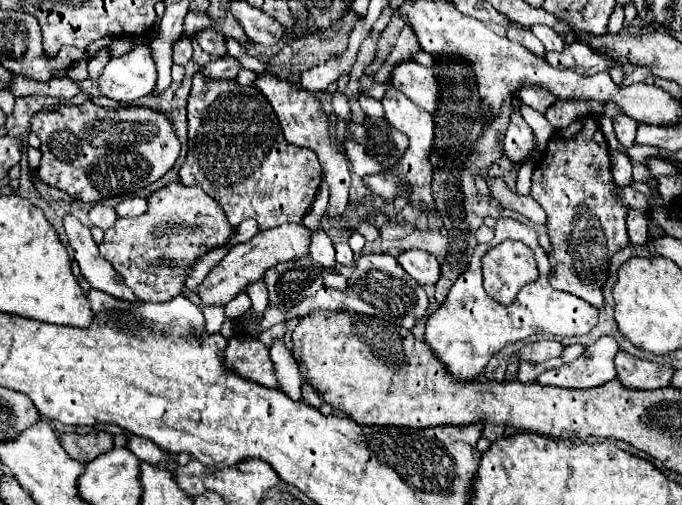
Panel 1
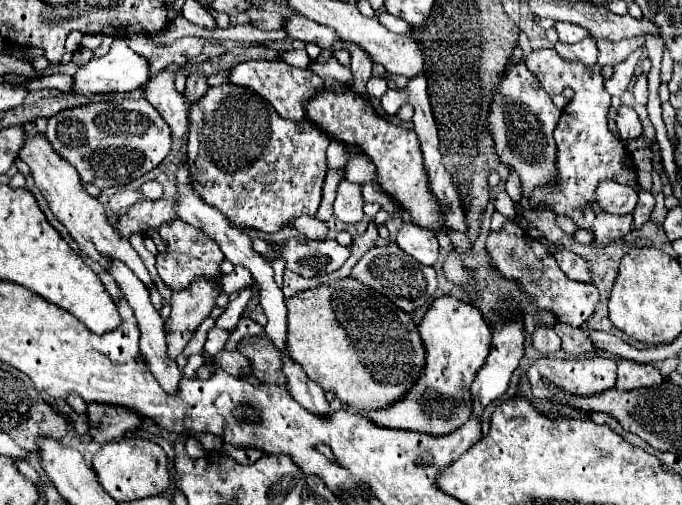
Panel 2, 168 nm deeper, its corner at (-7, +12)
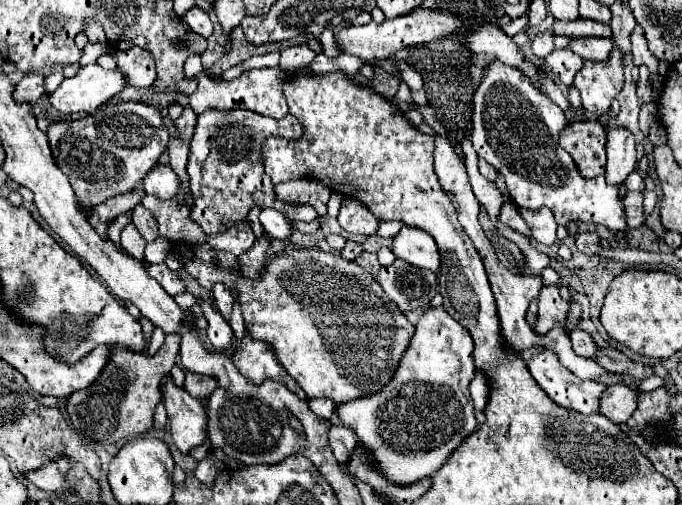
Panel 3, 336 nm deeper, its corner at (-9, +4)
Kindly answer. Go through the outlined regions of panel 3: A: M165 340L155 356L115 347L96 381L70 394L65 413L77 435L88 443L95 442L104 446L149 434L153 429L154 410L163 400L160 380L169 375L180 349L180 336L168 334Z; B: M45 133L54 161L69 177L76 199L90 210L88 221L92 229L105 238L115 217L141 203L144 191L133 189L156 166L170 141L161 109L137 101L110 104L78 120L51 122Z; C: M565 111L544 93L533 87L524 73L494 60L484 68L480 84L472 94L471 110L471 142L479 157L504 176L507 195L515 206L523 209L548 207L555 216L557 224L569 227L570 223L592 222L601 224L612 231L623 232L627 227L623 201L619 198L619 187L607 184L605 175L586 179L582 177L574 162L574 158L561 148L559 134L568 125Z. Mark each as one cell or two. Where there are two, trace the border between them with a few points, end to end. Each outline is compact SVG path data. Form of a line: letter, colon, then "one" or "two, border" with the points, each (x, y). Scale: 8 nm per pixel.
A: one
B: two, border (132, 191), (108, 197), (102, 203), (89, 209)
C: one

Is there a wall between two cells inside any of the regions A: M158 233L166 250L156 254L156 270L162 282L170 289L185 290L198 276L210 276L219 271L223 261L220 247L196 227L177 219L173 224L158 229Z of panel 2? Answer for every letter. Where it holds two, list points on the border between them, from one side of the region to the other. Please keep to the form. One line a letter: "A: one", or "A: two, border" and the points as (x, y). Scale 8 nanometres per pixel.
A: one

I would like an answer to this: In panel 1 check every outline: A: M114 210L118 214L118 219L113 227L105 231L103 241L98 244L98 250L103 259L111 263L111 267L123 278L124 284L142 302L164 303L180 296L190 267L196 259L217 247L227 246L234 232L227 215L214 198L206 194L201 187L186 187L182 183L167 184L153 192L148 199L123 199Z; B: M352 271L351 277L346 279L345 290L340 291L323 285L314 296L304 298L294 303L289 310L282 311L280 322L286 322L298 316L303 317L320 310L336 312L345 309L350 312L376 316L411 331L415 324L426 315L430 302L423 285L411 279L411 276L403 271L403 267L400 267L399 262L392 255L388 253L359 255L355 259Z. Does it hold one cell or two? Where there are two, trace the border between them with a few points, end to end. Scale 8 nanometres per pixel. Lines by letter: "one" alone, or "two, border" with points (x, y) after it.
A: two, border (148, 199), (147, 209), (140, 215), (118, 217)
B: one

